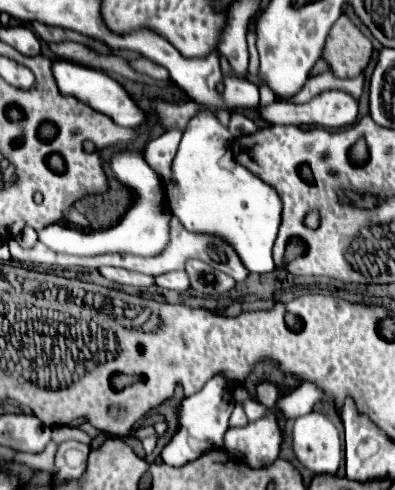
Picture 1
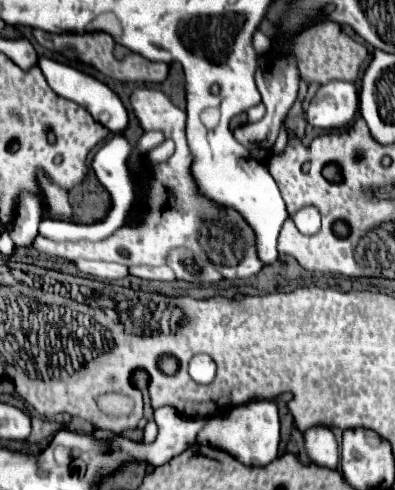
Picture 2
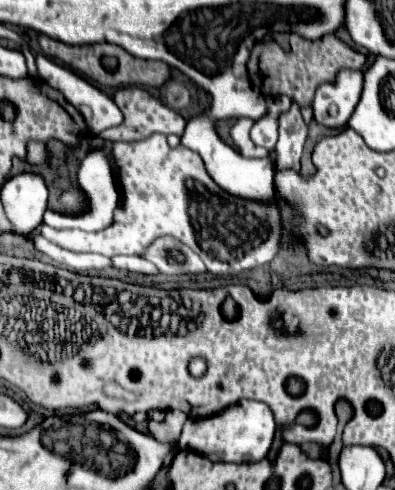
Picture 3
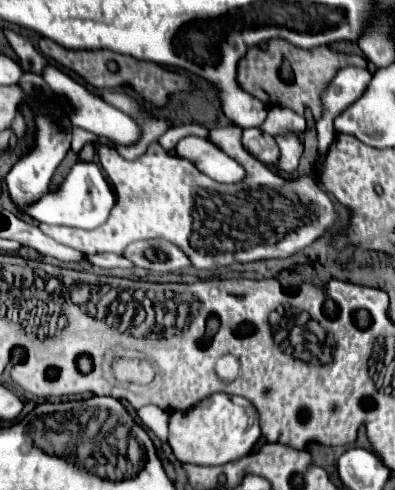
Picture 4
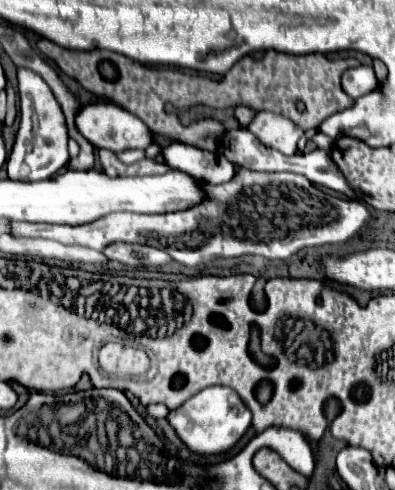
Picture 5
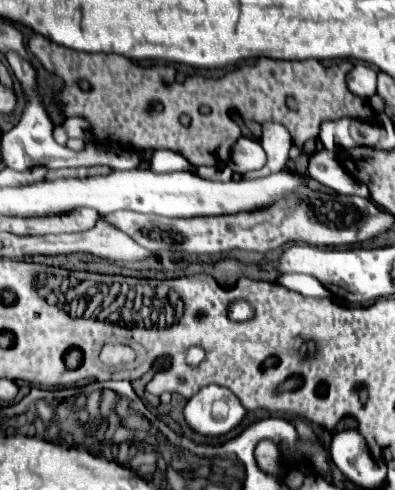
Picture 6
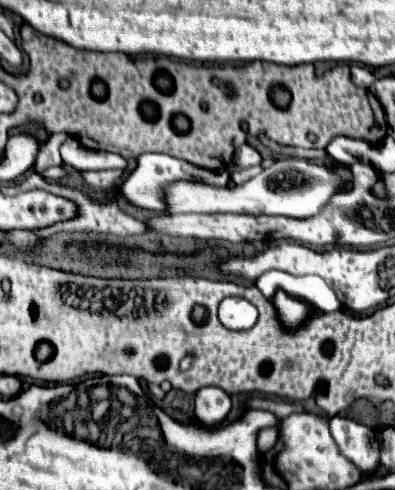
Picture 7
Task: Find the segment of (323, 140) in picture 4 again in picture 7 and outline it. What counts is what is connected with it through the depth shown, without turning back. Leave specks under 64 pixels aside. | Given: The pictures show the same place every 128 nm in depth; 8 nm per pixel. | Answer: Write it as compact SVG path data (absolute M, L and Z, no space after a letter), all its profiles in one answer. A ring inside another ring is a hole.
M352 64L352 82L360 88L370 88L374 84L374 72L366 66L360 66L360 64Z

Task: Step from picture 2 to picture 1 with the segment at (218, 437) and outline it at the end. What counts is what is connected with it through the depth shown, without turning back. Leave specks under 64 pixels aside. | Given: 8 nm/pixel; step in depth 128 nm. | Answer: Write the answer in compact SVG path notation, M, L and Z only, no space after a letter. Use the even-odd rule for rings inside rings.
M264 382L264 396L260 398L260 402L264 406L274 406L276 400L278 400L278 388L274 384L270 384L270 382ZM272 416L258 422L250 422L246 428L230 428L224 436L226 448L246 458L252 468L262 468L272 464L280 454L280 428Z

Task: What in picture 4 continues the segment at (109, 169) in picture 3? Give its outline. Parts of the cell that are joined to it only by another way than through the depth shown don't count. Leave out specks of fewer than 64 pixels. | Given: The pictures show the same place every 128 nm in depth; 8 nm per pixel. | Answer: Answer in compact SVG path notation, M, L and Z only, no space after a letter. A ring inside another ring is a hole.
M78 162L66 176L64 184L56 192L44 194L36 204L32 204L26 210L26 214L44 224L60 224L60 226L76 226L76 228L92 230L108 220L114 202L116 202L114 190L102 176L100 166L94 162Z

